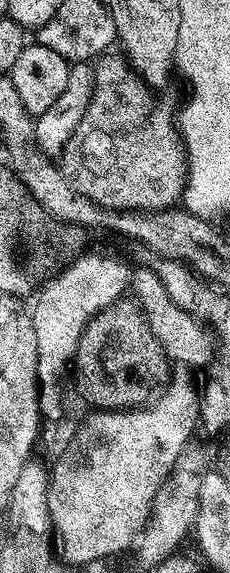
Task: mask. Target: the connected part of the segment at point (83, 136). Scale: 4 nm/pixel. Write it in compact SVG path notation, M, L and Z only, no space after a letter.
M122 55L119 56L113 57L112 60L107 60L108 58L100 59L94 65L95 89L93 90L93 98L89 102L89 110L85 114L85 118L81 118L77 130L73 130L69 142L58 157L59 171L62 172L67 182L73 186L73 190L77 190L77 194L85 194L85 198L89 198L94 204L101 205L102 208L136 208L138 212L155 212L159 208L170 208L180 203L183 187L187 184L187 155L182 139L172 117L170 120L167 116L154 116L151 113L155 108L155 104L151 101L149 96L151 94L147 86L137 79L134 71L129 67L128 61Z

